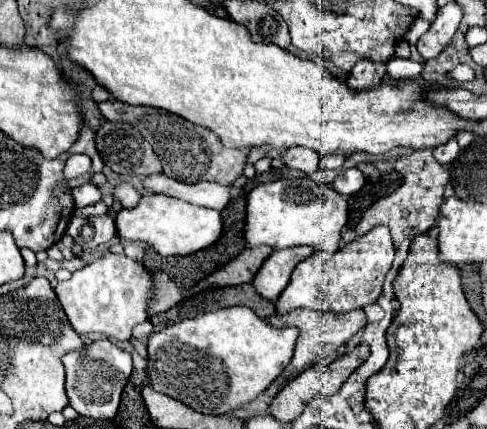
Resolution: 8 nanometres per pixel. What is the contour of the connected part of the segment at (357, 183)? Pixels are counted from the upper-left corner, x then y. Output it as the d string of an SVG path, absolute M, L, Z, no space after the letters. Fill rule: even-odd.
M352 167L352 169L344 169L338 173L338 177L334 179L332 187L340 193L340 195L354 195L356 191L360 191L364 187L364 175Z

